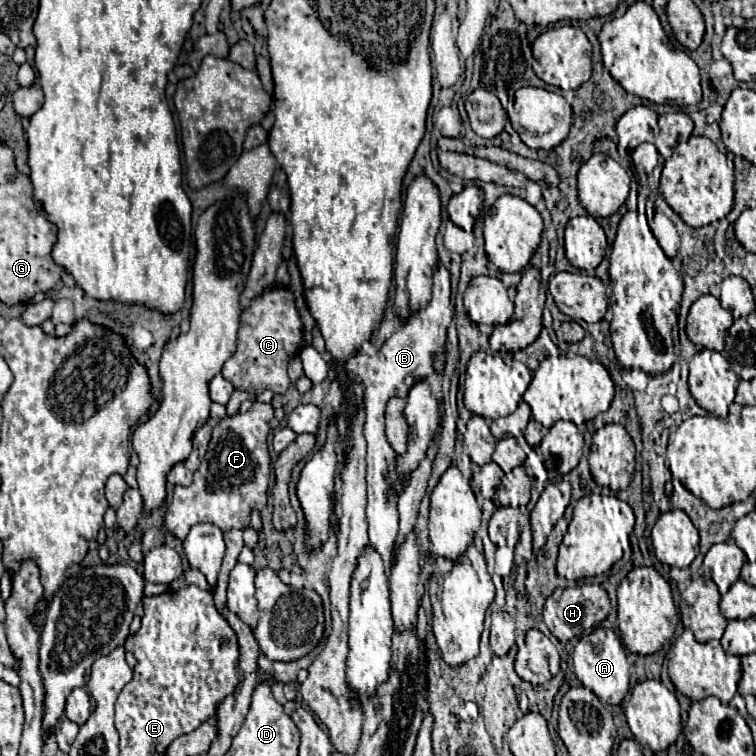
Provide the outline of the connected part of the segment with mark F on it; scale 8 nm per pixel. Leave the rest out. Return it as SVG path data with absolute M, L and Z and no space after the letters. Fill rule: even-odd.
M253 402L249 412L235 414L227 418L223 430L223 420L213 426L213 438L209 450L193 474L191 486L177 486L173 492L171 506L165 514L165 526L177 538L185 540L191 526L199 522L211 522L223 532L231 528L243 530L249 526L251 508L263 510L267 504L267 482L269 482L269 452L267 452L267 434L269 420L273 418L271 404Z

